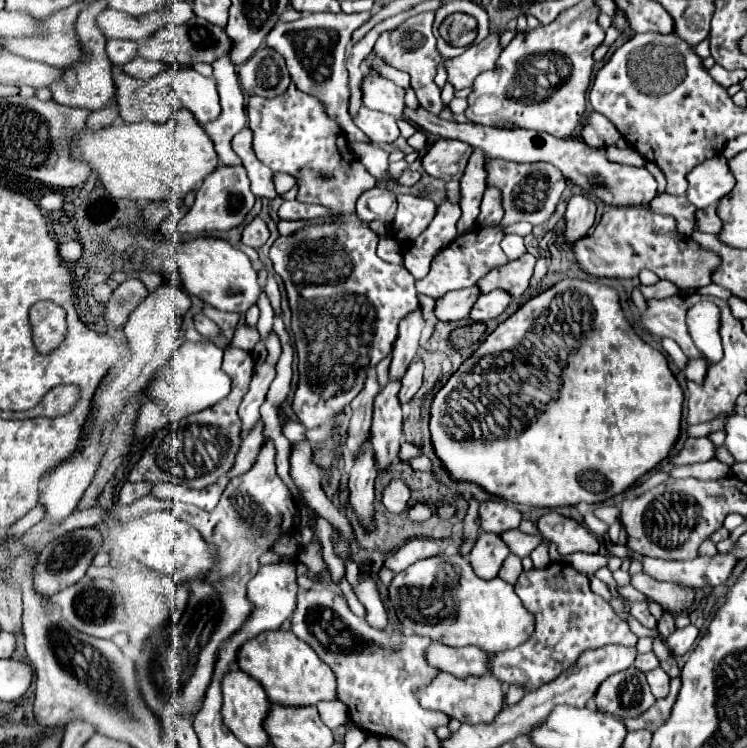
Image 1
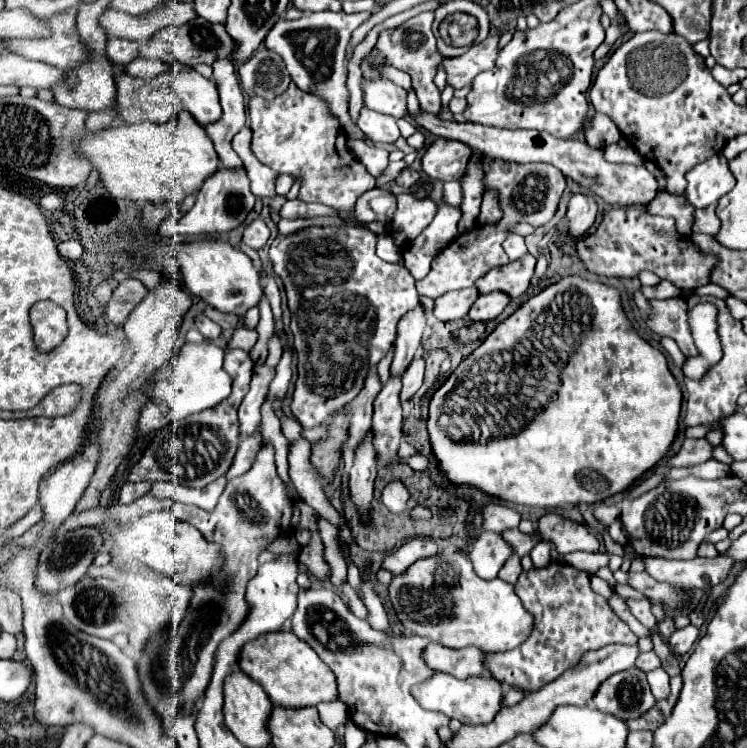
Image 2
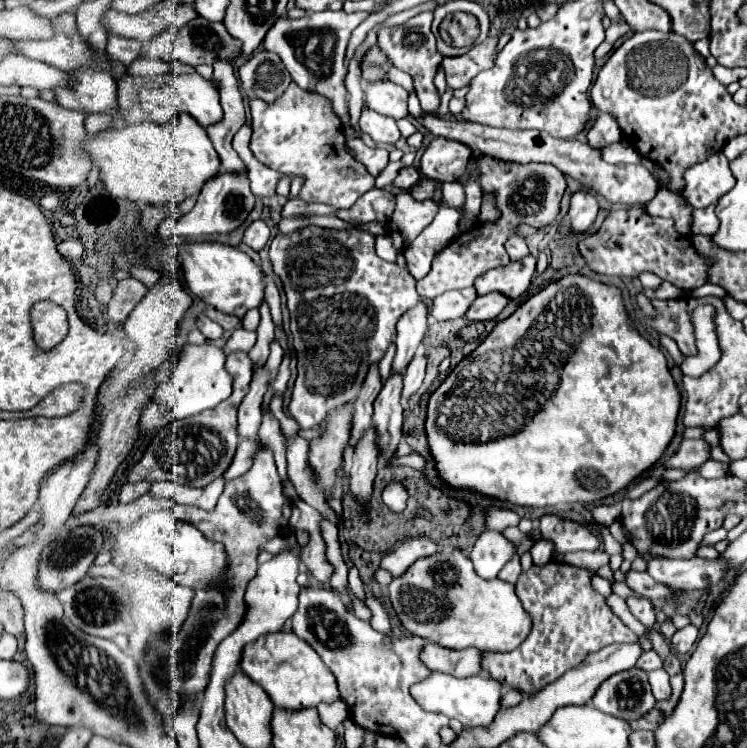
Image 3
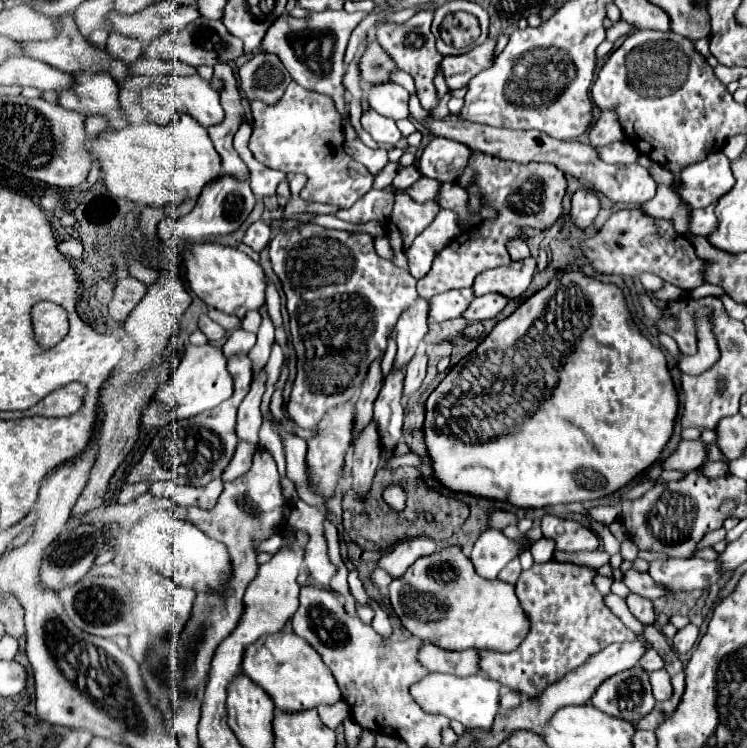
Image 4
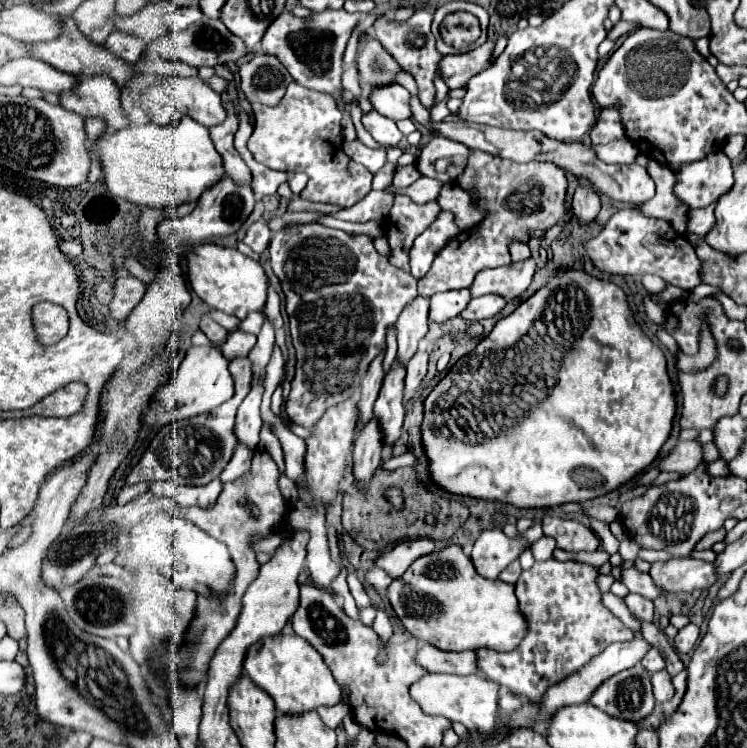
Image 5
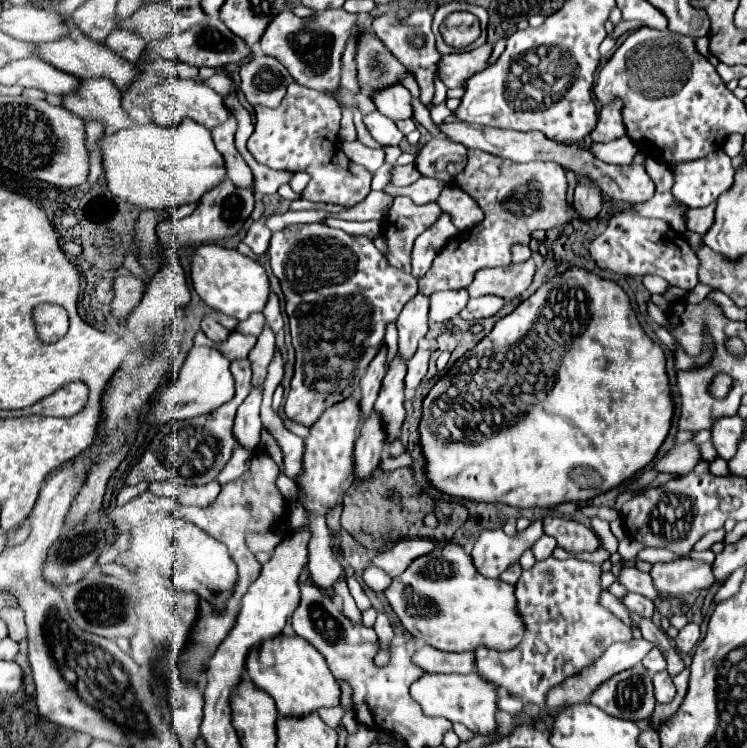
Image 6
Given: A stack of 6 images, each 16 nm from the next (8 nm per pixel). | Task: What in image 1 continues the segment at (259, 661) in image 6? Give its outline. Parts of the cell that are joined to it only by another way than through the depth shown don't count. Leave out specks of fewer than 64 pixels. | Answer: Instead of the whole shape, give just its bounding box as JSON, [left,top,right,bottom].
[238,630,336,706]

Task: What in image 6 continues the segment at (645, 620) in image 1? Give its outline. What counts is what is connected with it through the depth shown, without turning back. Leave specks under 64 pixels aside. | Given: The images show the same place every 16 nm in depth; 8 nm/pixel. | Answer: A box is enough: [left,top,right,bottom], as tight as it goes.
[624,594,654,618]

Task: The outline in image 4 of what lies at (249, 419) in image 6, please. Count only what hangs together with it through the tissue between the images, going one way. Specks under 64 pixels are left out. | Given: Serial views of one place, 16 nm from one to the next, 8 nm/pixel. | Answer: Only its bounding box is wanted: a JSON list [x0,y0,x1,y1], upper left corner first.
[236,374,266,444]

